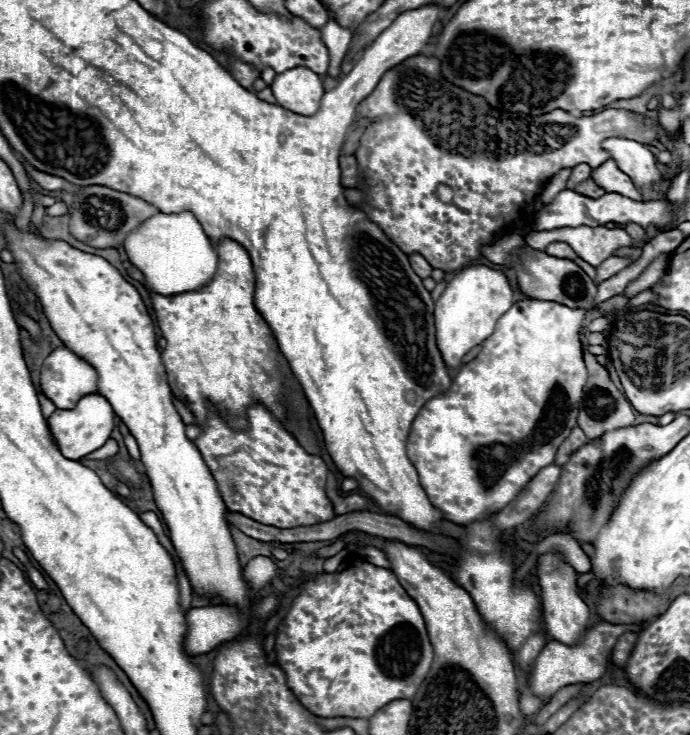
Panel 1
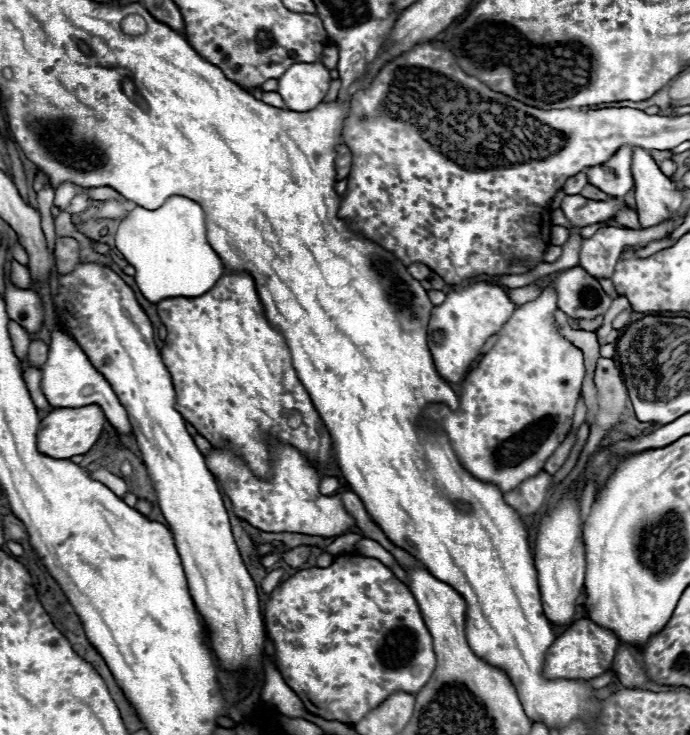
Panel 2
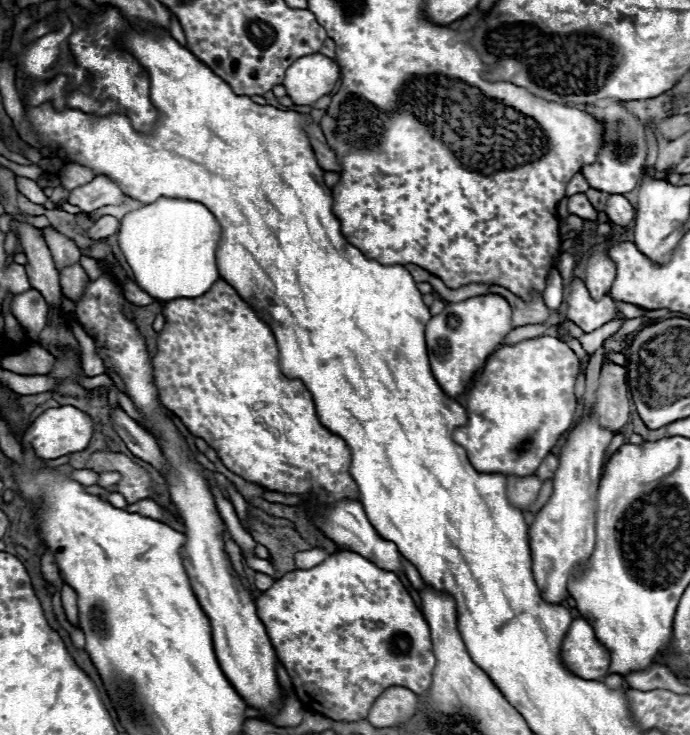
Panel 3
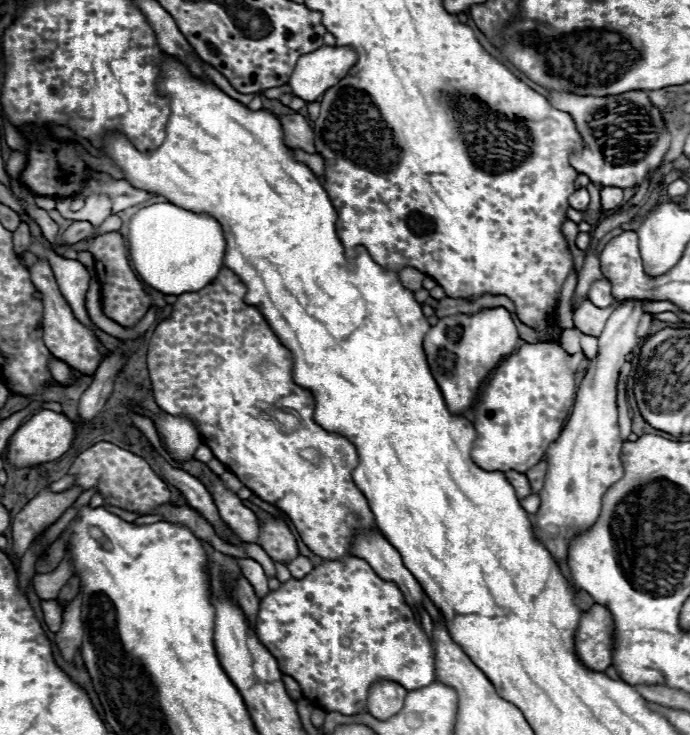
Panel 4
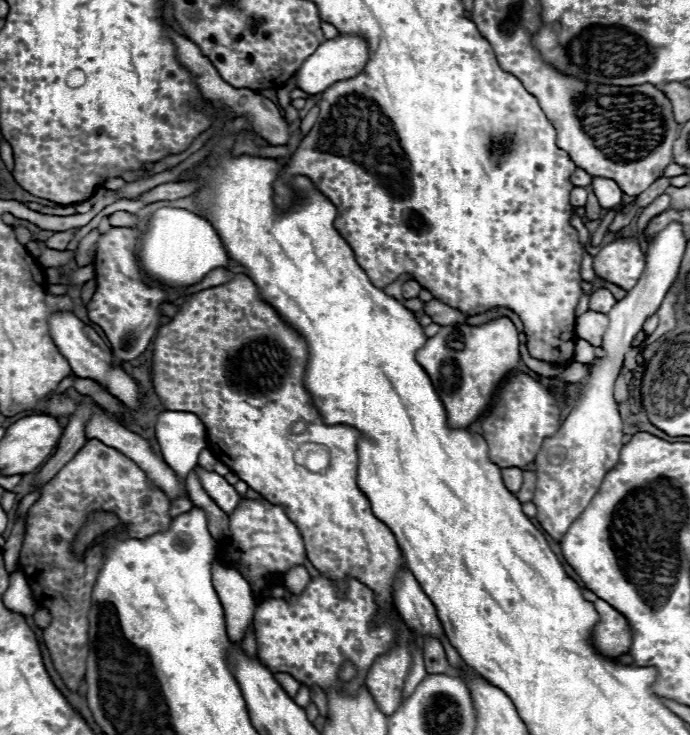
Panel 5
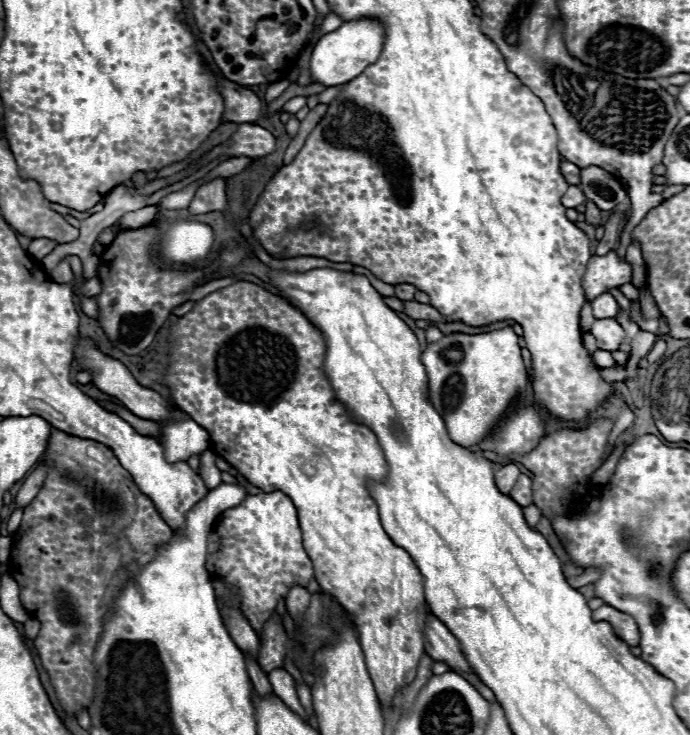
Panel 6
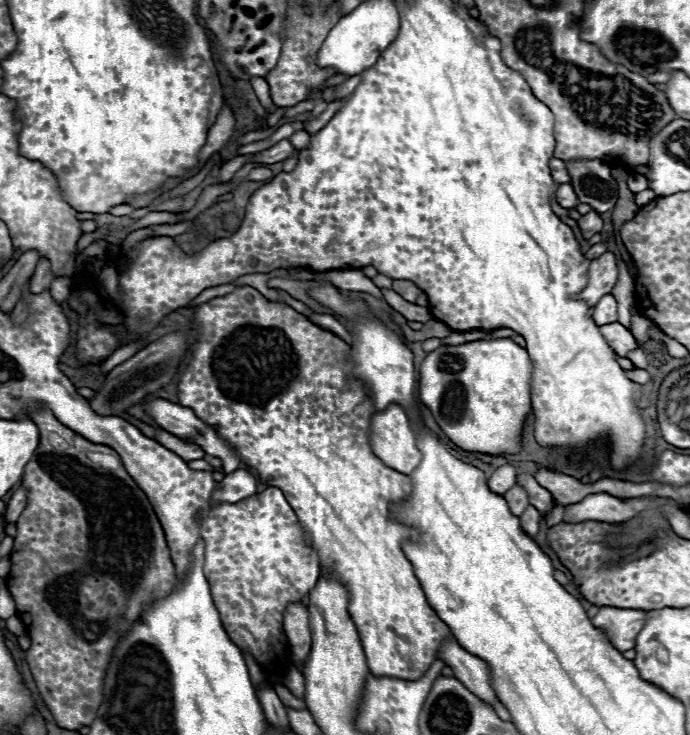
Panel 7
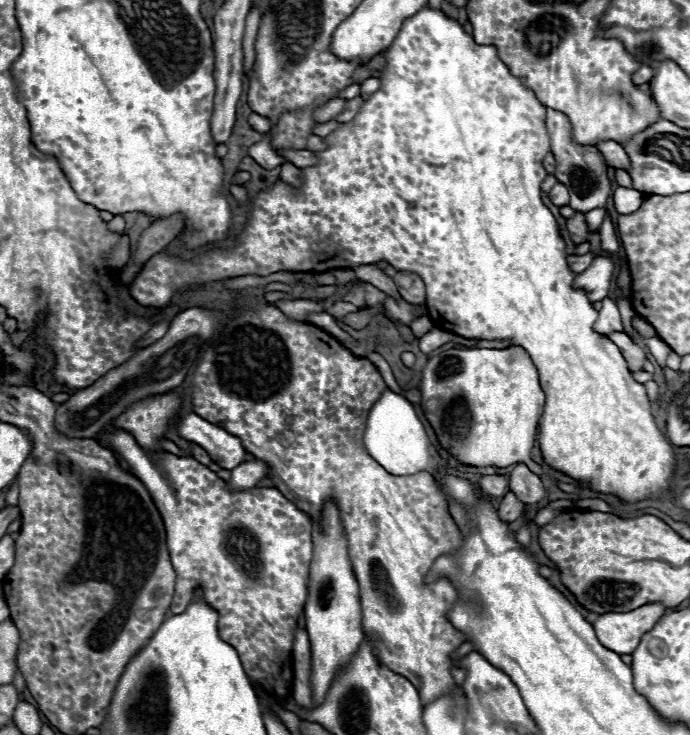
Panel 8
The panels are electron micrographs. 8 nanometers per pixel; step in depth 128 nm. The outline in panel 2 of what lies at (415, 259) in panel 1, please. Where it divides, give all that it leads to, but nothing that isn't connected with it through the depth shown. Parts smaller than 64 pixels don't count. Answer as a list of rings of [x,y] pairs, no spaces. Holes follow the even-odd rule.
[[[422,262],[410,264],[410,266],[408,266],[408,272],[410,272],[416,280],[426,280],[426,278],[430,278],[430,274],[432,274],[432,270],[430,270],[426,264],[422,264]]]

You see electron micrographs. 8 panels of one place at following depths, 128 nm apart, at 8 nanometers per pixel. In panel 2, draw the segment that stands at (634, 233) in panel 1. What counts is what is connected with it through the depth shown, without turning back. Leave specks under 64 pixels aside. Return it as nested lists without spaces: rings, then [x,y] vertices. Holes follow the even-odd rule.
[[[624,208],[624,210],[620,210],[618,214],[616,214],[616,218],[614,218],[620,226],[624,226],[624,228],[632,228],[632,230],[638,230],[640,228],[640,222],[638,222],[638,214],[634,212],[634,210],[630,210],[630,208]]]

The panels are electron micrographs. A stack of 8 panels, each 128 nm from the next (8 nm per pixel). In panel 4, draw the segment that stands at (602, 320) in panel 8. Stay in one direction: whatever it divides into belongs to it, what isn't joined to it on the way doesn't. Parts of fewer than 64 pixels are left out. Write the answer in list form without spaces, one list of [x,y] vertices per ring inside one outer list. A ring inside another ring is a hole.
[[[606,278],[592,282],[590,292],[588,292],[588,300],[590,300],[594,306],[598,306],[598,308],[610,306],[612,302],[616,302],[616,300],[612,298],[612,294],[610,294],[610,286],[612,286],[612,284],[610,284],[610,280],[606,280]]]

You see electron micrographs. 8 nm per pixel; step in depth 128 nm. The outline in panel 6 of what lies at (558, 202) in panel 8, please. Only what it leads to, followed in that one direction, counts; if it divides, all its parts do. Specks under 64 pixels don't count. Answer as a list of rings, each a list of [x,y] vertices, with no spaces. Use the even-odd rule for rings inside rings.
[[[570,186],[568,192],[566,192],[564,198],[562,198],[562,204],[564,204],[566,208],[576,208],[576,206],[580,206],[580,204],[584,204],[584,202],[586,202],[586,196],[584,196],[584,192],[582,192],[578,186]]]

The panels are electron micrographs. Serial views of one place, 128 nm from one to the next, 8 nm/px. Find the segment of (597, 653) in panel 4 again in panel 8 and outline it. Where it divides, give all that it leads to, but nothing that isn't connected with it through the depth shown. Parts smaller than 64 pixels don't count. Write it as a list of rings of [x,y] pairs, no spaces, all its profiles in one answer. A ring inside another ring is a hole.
[[[646,604],[630,612],[606,612],[594,622],[598,640],[616,654],[632,654],[638,646],[642,634],[652,630],[660,614],[666,608],[662,604]]]

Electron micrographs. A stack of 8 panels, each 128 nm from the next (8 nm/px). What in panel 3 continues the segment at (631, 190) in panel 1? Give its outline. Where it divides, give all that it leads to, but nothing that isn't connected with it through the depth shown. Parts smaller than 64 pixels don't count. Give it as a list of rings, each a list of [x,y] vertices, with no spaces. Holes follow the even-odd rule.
[[[610,104],[608,108],[588,108],[590,114],[596,114],[606,122],[606,136],[604,136],[604,146],[600,148],[598,162],[582,166],[582,174],[586,176],[588,184],[600,192],[608,194],[626,194],[636,188],[636,184],[642,178],[644,172],[644,162],[646,162],[646,136],[644,136],[644,124],[630,114],[626,108],[618,104]]]

